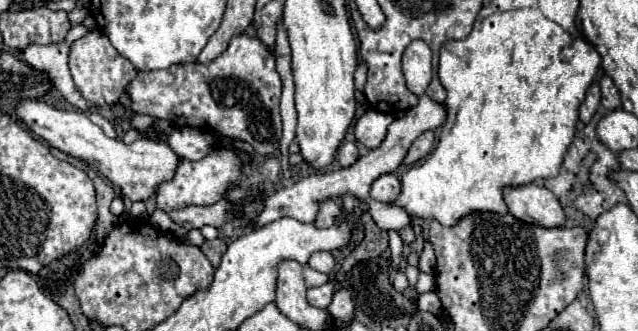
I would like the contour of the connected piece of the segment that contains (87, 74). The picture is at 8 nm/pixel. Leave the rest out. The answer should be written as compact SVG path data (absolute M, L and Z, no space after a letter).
M101 30L87 32L71 46L69 68L75 80L75 86L79 88L83 98L95 106L117 102L125 92L125 86L137 76L137 68L111 46L109 38Z

